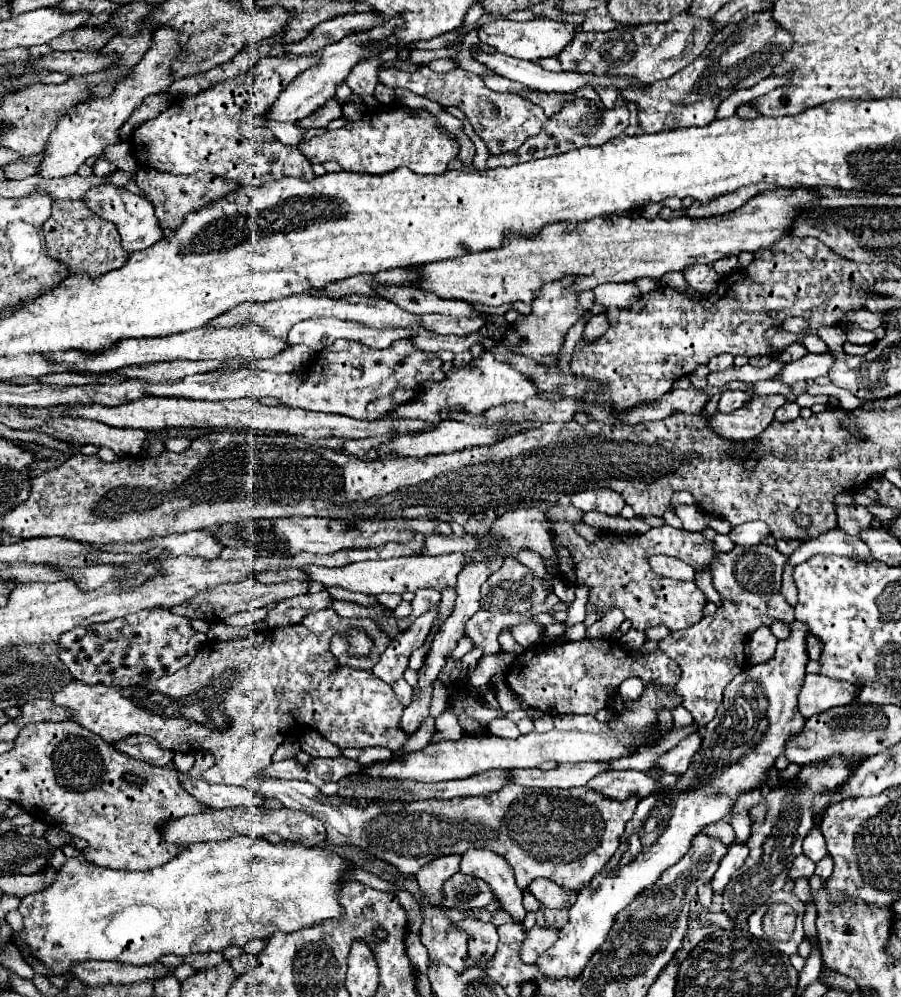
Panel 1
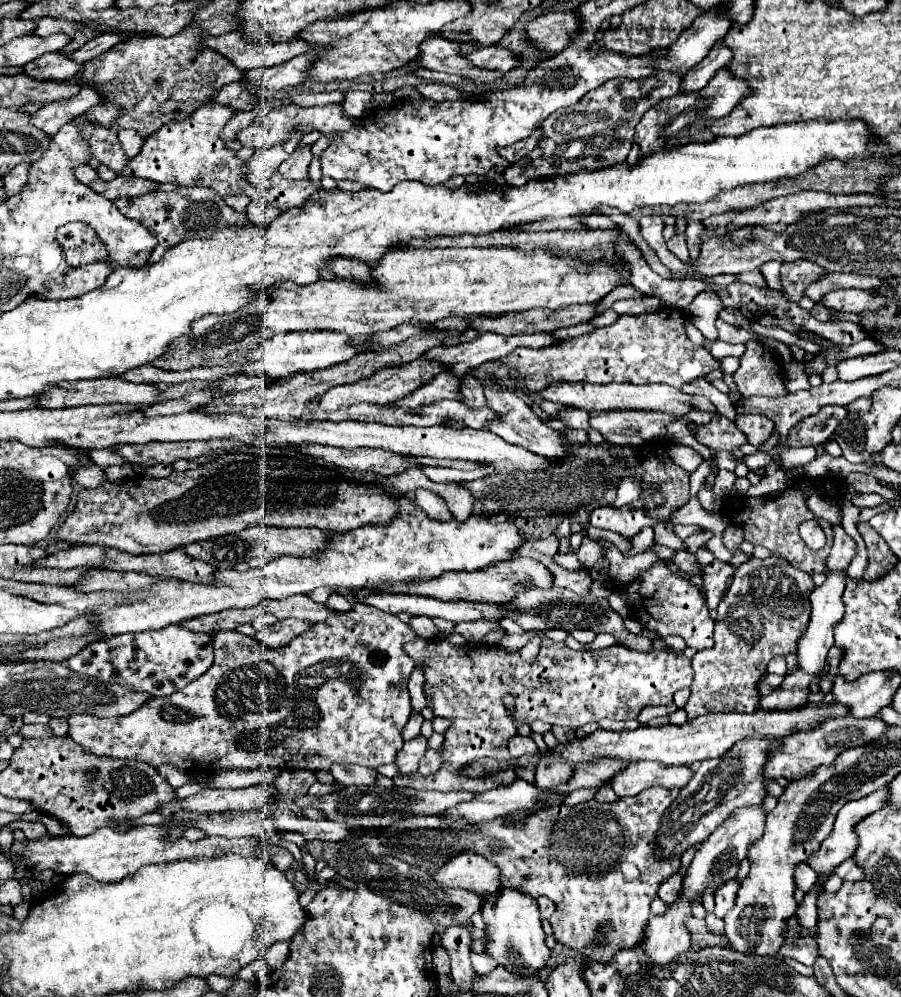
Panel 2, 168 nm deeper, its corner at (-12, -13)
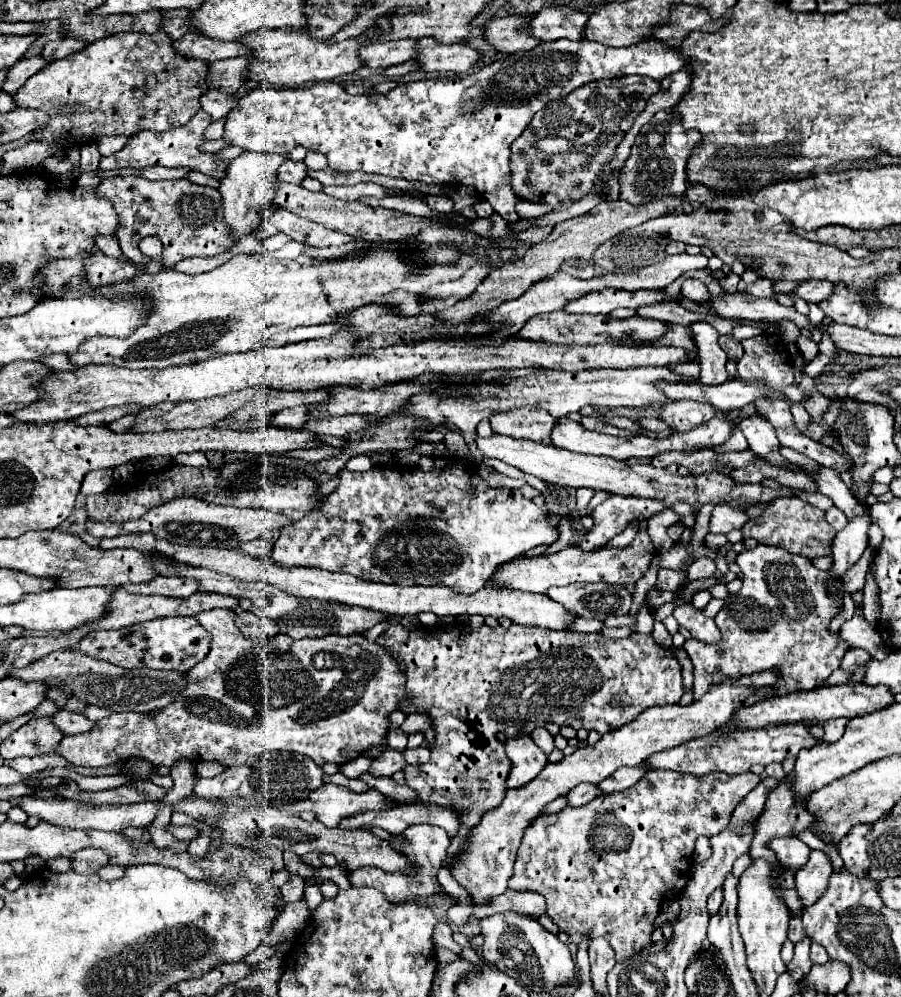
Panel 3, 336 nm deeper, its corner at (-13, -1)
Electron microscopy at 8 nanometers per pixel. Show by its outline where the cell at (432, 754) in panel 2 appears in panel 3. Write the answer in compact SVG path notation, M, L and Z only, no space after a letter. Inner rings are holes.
M420 746L420 748L412 748L412 750L406 750L406 762L408 764L422 764L426 762L428 758L428 746Z

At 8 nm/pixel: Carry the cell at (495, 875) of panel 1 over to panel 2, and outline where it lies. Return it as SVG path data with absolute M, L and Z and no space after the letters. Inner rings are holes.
M503 888L495 898L489 898L481 910L485 922L485 954L503 966L511 974L525 978L541 974L541 970L549 968L551 950L545 946L545 932L541 928L539 906L535 898L525 896L523 892Z

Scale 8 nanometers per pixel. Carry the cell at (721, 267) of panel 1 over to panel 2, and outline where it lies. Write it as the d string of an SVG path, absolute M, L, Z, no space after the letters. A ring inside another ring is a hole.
M751 270L751 272L739 274L737 280L739 282L745 282L745 284L751 284L751 286L757 286L757 288L767 288L767 282L765 282L761 270Z

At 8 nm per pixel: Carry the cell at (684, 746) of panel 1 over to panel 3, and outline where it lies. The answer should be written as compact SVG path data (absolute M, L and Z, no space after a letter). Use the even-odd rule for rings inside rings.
M646 764L640 766L632 766L632 768L618 768L614 774L610 774L606 780L600 782L602 792L618 792L618 790L626 790L630 786L634 786L644 774L648 772Z

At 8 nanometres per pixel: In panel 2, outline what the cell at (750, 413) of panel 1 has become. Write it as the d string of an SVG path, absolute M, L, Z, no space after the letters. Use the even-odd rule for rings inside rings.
M713 416L709 424L693 424L691 434L697 438L699 444L717 450L737 450L741 444L745 444L745 436L735 428L733 422L729 422L725 416Z

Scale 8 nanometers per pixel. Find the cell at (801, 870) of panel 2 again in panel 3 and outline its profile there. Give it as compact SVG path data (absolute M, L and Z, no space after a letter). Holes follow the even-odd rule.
M794 836L782 838L782 840L774 840L774 844L770 844L770 848L774 848L780 864L784 868L794 870L794 872L806 864L808 854L810 854L810 848L802 840L794 838Z

